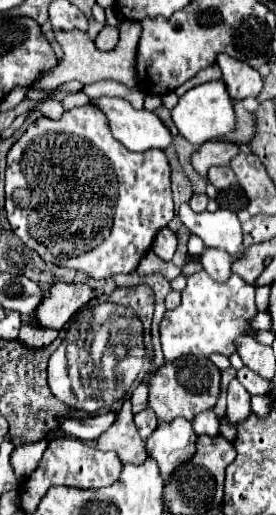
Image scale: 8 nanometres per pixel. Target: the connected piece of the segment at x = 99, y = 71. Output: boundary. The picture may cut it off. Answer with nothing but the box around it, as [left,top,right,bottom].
[32,20,142,92]

